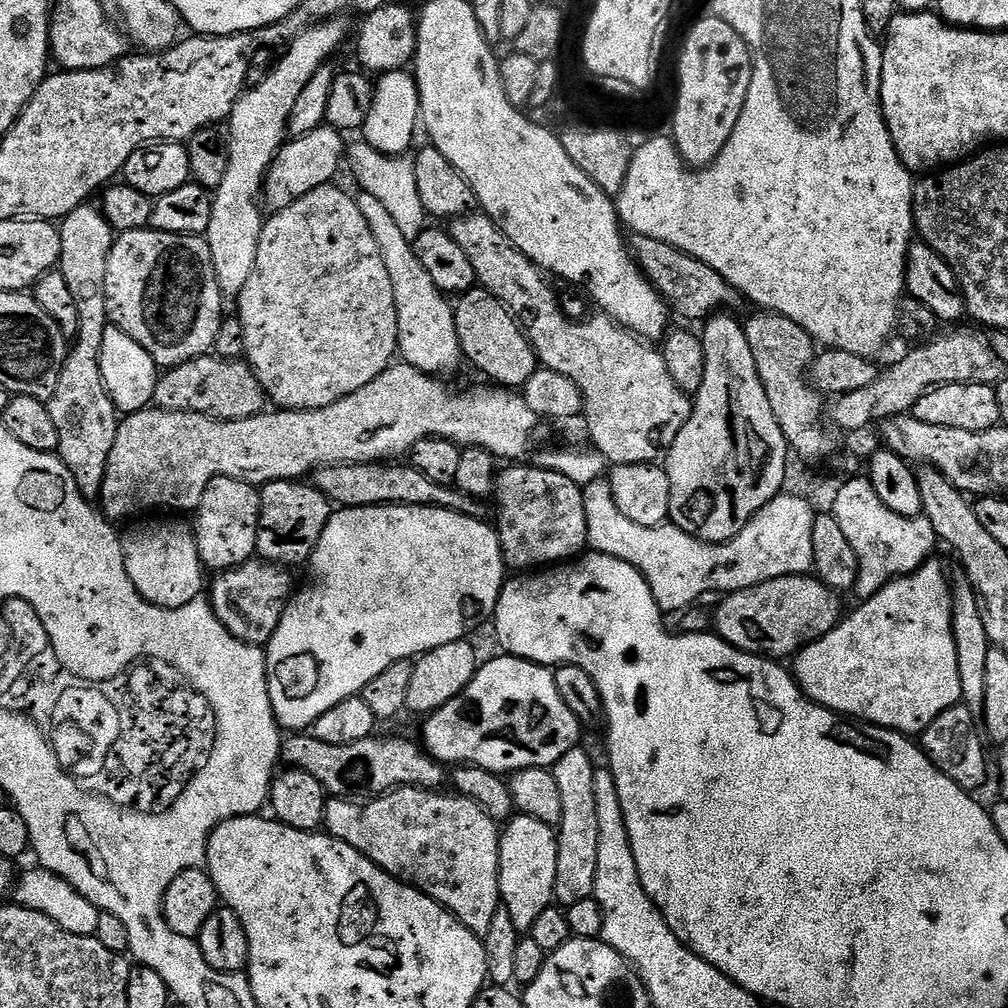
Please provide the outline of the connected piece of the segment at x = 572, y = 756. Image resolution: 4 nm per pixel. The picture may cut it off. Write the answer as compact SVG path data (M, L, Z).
M571 748L550 769L562 798L562 818L556 832L558 874L554 878L554 900L565 909L574 906L574 902L593 899L598 874L598 801L594 798L597 765L582 749Z

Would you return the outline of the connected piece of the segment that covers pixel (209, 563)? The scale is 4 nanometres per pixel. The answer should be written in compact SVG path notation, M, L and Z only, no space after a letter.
M219 476L206 486L206 494L202 494L202 502L196 507L194 513L194 531L196 545L200 555L201 565L213 573L227 572L240 564L246 564L256 556L256 532L260 529L260 493L257 485L238 482L238 478Z

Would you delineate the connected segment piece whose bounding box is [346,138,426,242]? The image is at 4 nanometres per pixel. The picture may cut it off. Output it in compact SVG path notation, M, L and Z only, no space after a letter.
M363 138L347 145L346 164L352 167L352 176L360 183L360 192L374 194L386 206L387 212L394 217L394 222L406 238L415 241L418 234L426 227L426 213L422 206L422 198L418 198L418 181L414 179L414 159L411 155L387 156L370 146Z

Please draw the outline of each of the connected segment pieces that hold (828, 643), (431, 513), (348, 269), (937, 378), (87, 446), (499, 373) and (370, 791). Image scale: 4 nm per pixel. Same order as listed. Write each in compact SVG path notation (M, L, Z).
M936 558L908 576L890 581L882 590L867 597L852 613L845 615L834 630L805 644L795 653L790 671L805 696L856 722L889 728L909 738L920 733L946 710L961 703L962 681L958 678L958 650L952 633L952 584Z
M402 504L341 507L333 511L332 517L326 522L326 530L322 530L322 538L318 538L318 546L314 546L312 557L308 559L306 571L308 585L305 588L297 587L293 591L292 599L284 607L284 613L278 622L278 630L274 630L270 642L266 645L270 706L276 715L277 724L284 730L311 729L316 720L326 714L326 710L334 710L338 702L346 702L346 698L361 695L366 682L378 678L378 674L382 674L382 670L386 670L394 662L419 658L438 646L446 646L446 642L458 642L471 637L471 632L487 616L488 619L495 617L496 603L506 583L504 551L500 545L500 536L491 523L475 520L466 514L458 514L445 508Z
M335 183L326 186L318 186L318 190L310 190L310 194L306 194L306 198L298 198L298 202L294 202L290 206L283 208L281 212L273 212L264 221L264 228L260 231L260 241L258 242L258 254L254 258L254 266L250 270L250 278L246 278L246 286L242 286L238 299L235 301L238 311L238 318L242 322L242 338L244 339L244 356L246 362L252 367L252 373L258 378L258 382L262 386L265 397L269 401L272 400L277 409L293 412L294 410L314 410L315 408L325 408L334 402L338 402L342 398L346 398L350 394L354 394L354 390L362 390L362 386L366 386L366 382L374 382L374 378L378 378L378 374L382 374L386 369L392 367L398 356L400 343L398 342L398 310L394 306L394 286L390 286L390 274L386 271L386 262L382 262L382 254L378 250L378 242L374 242L374 234L370 234L370 226L366 226L366 218L362 218L362 210L358 210L356 205L356 196L353 193L343 192L342 189L336 188Z
M983 331L980 332L952 332L949 336L941 338L937 344L934 342L924 342L913 352L908 352L897 364L892 364L887 369L881 371L880 377L870 386L862 390L854 390L854 394L835 397L833 406L830 408L830 420L841 433L860 432L876 415L881 412L881 417L903 416L911 413L913 406L930 391L931 388L941 388L947 384L991 384L996 385L1000 380L1005 379L1006 366L998 358L998 354L992 348L991 339Z
M92 202L75 208L71 214L59 221L58 227L60 230L58 270L62 278L66 278L66 283L70 285L70 294L74 294L74 306L78 308L78 334L71 341L68 357L62 362L62 374L58 374L58 386L54 386L54 394L46 403L50 410L50 418L54 418L54 426L58 429L60 460L66 466L66 470L70 470L80 493L86 499L95 501L102 490L102 478L106 476L106 462L110 458L110 450L114 450L116 431L120 429L116 407L102 382L100 373L102 338L110 327L104 291L106 290L106 262L112 249L114 233L108 219Z
M479 286L470 289L459 297L454 304L454 326L458 330L458 342L465 361L469 360L484 376L489 376L493 385L509 390L523 389L524 384L531 378L538 367L536 351L528 341L528 335L519 320L508 311L508 307L494 294L490 294Z
M292 734L280 745L281 761L288 768L306 770L306 774L314 774L318 782L322 782L325 792L329 797L341 800L354 800L367 802L375 800L378 796L385 796L394 788L426 788L429 790L440 790L449 783L450 776L445 765L439 760L432 759L427 751L422 750L419 743L412 740L402 740L398 736L388 736L383 740L380 734L366 737L362 742L346 742L342 746L334 746L330 742L322 742L311 734Z

